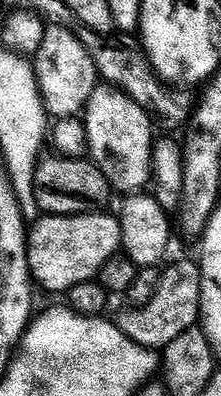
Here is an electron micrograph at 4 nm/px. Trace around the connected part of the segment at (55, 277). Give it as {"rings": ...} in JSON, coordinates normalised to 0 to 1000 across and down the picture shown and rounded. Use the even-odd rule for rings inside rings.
{"rings":[[[502,538],[443,543],[222,543],[154,556],[122,588],[122,677],[140,684],[145,707],[176,715],[213,735],[299,740],[330,730],[330,720],[367,720],[443,707],[475,659],[543,641],[557,621],[557,591],[534,551]]]}

